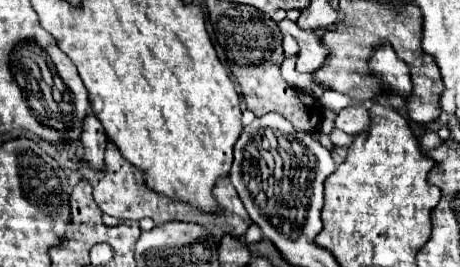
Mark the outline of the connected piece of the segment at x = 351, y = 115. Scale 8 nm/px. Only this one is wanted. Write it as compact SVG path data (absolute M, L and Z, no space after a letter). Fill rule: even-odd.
M349 105L335 117L335 127L347 135L357 135L369 129L369 111L361 105Z

